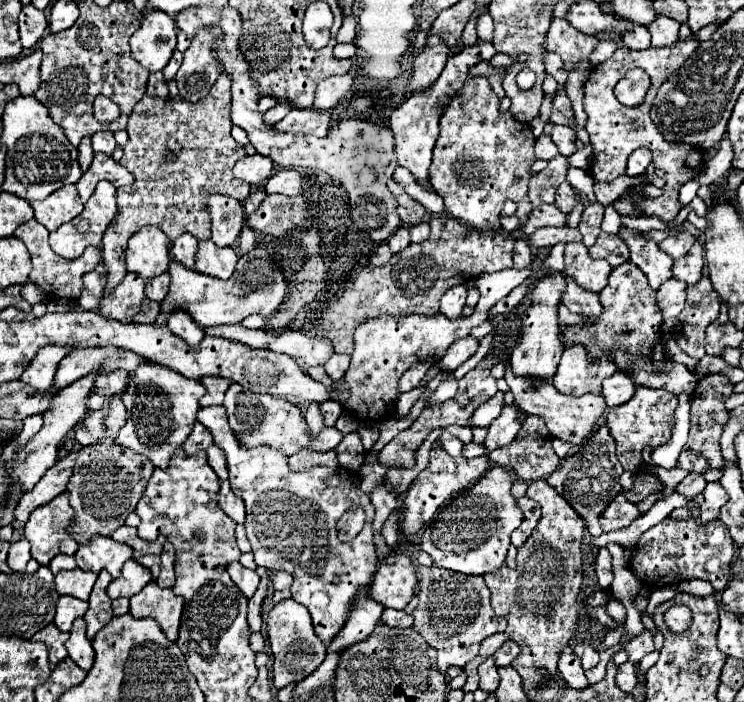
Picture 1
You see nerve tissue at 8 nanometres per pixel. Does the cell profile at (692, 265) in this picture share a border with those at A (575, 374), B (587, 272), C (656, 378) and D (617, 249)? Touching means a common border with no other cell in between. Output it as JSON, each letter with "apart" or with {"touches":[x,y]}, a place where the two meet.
{"A":"apart","B":"apart","C":"apart","D":"apart"}

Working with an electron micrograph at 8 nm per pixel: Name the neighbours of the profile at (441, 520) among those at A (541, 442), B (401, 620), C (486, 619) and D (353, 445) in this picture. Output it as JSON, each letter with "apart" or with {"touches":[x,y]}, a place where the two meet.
{"A":{"touches":[505,468]},"B":"apart","C":{"touches":[457,572]},"D":"apart"}

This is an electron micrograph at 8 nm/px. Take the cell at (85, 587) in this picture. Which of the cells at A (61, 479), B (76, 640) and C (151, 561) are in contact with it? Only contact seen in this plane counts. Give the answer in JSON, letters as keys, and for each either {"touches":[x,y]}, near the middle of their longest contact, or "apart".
{"A":"apart","B":"apart","C":"apart"}

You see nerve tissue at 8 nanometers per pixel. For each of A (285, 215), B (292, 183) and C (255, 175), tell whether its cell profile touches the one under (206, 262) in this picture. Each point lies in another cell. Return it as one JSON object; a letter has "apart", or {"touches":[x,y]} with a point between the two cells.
{"A":"apart","B":"apart","C":"apart"}

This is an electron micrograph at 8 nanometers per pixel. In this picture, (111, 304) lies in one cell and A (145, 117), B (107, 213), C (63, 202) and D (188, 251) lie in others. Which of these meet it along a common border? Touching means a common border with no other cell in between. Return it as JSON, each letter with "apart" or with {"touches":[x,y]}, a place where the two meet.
{"A":{"touches":[117,285]},"B":"apart","C":"apart","D":"apart"}

